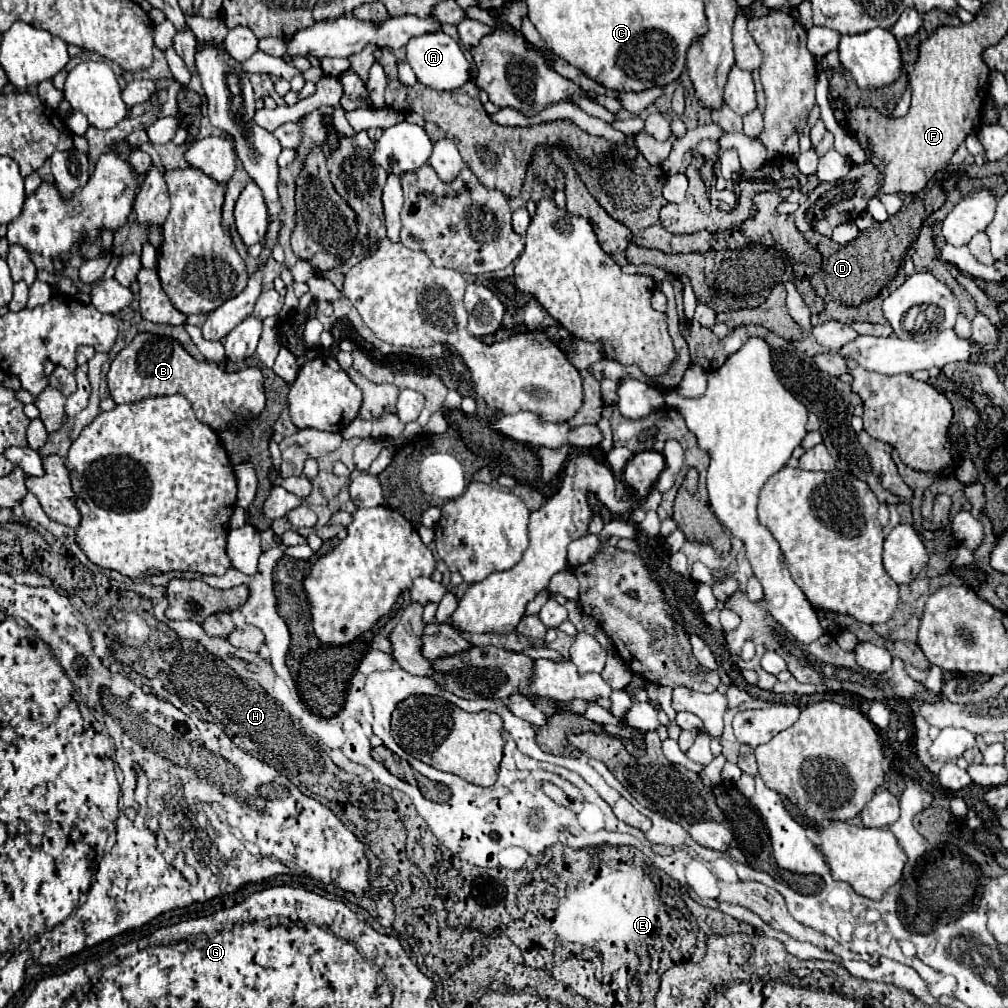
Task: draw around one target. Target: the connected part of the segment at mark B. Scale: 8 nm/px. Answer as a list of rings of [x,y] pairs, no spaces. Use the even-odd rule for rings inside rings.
[[[138,333],[130,345],[126,345],[110,365],[106,375],[110,395],[116,403],[134,403],[152,395],[184,395],[196,413],[196,417],[220,431],[236,419],[256,417],[266,403],[262,373],[258,367],[248,367],[236,373],[220,369],[218,363],[194,359],[176,339],[158,337],[152,333]]]

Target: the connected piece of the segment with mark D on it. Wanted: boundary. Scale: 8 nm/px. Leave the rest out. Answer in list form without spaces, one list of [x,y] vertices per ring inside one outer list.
[[[924,191],[918,195],[908,195],[904,199],[902,209],[896,215],[890,215],[888,221],[878,223],[874,221],[872,227],[862,229],[858,237],[846,245],[836,245],[828,237],[820,235],[818,231],[810,229],[804,233],[804,237],[816,245],[816,249],[822,253],[822,271],[810,277],[812,289],[824,299],[826,309],[814,319],[814,325],[826,323],[826,321],[840,321],[840,323],[852,323],[852,321],[868,321],[868,323],[884,323],[882,309],[860,309],[864,301],[876,297],[896,275],[898,267],[902,265],[908,247],[918,237],[918,227],[928,215],[928,197]]]

